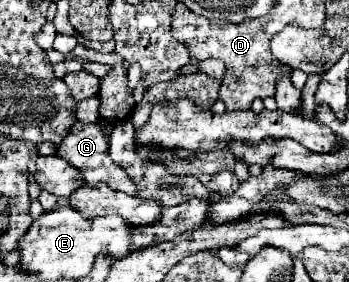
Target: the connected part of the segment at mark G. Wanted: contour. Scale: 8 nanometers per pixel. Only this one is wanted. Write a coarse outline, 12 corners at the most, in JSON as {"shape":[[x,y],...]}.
{"shape":[[74,120],[58,152],[86,184],[136,196],[98,122]]}

